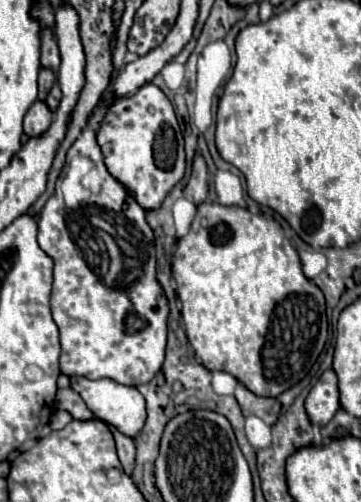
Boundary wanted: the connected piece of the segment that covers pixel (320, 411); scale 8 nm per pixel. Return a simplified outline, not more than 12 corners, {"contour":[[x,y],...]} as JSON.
{"contour":[[329,368],[305,400],[311,422],[325,426],[339,406],[337,374]]}

